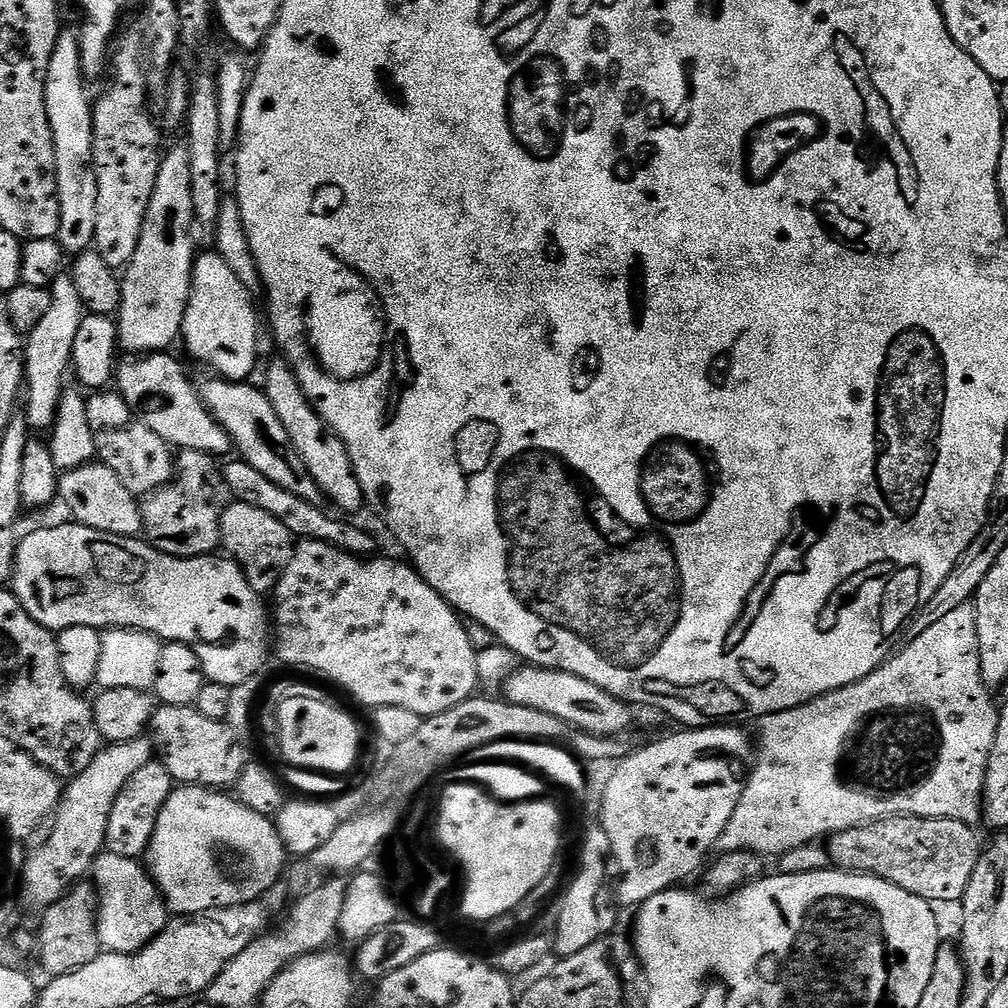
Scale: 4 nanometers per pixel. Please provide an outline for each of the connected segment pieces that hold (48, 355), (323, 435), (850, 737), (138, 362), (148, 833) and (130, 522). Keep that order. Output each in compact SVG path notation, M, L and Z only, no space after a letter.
M61 274L60 277L52 284L50 289L50 310L34 326L34 330L27 333L26 343L23 345L24 350L24 384L26 385L26 396L28 392L28 401L23 401L22 415L28 420L29 429L44 428L51 429L52 423L56 420L56 411L62 390L66 387L64 380L64 371L69 371L72 362L72 351L74 350L74 338L78 335L78 326L82 326L86 309L82 298L78 298L78 286L74 286L71 275Z
M277 358L277 360L269 362L268 369L264 372L262 390L266 394L270 406L274 406L279 421L282 422L290 436L294 450L301 455L302 462L306 464L306 469L310 470L311 477L317 482L325 499L344 512L357 511L356 513L359 513L365 507L366 501L362 486L356 477L356 471L352 469L350 454L346 450L342 438L335 432L326 430L323 418L316 413L314 406L306 398L298 378L287 360Z
M969 602L958 606L958 610L953 610L952 613L946 614L946 618L940 619L938 622L934 622L934 626L930 626L926 630L922 630L922 634L912 636L909 639L909 644L901 650L900 653L893 655L891 659L880 665L879 668L870 673L864 680L859 680L857 684L847 684L844 688L839 688L833 692L827 692L824 696L814 698L810 702L805 704L799 704L794 706L790 710L782 710L781 712L770 712L767 716L759 717L758 724L760 724L760 740L758 736L758 751L756 753L756 759L745 779L744 789L742 790L742 798L738 798L738 806L734 810L734 814L730 818L730 822L726 822L726 830L722 830L722 834L718 838L716 848L721 853L727 852L742 852L749 851L755 853L761 858L779 858L783 856L785 852L790 851L792 848L802 847L804 845L811 845L813 842L819 841L819 836L823 838L830 838L833 833L841 832L842 830L848 830L850 828L857 828L863 824L868 824L872 820L881 820L884 816L921 816L922 818L942 818L943 820L953 820L954 822L962 822L963 824L970 824L973 826L979 825L982 820L982 801L984 798L984 779L986 778L986 770L988 769L988 763L990 762L990 754L992 753L992 747L994 746L994 738L998 734L998 722L1000 721L1000 708L998 704L992 701L993 693L987 688L980 680L980 655L978 654L978 618L976 617L976 605Z
M153 352L124 359L119 361L114 373L114 388L136 413L140 423L150 426L158 438L176 450L209 452L217 458L227 457L227 452L233 451L230 434L212 417L197 385L196 388L192 385L191 378L172 354Z
M153 758L126 786L122 786L122 794L114 798L114 810L110 810L110 822L106 822L106 838L104 839L107 851L122 854L122 858L131 860L143 857L147 853L154 826L158 822L158 814L162 806L166 806L166 798L170 798L174 781L166 766L159 759Z
M93 462L63 473L58 480L59 503L68 507L68 512L75 523L102 530L106 534L118 534L119 536L139 537L144 531L142 526L142 514L140 513L141 501L122 486L118 474L110 470L105 464Z

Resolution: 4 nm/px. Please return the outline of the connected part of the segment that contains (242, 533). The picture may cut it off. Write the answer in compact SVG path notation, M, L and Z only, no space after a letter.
M232 502L222 514L220 538L223 551L228 551L225 553L244 571L244 577L254 591L261 594L271 593L282 578L288 559L292 557L294 537L286 526L278 518L274 518L274 514L258 510L258 506Z

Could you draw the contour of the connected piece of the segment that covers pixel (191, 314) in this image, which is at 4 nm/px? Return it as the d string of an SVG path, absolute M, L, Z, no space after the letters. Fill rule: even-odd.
M215 250L201 251L192 265L192 289L188 299L188 309L184 319L182 344L196 360L201 360L208 368L213 368L217 377L229 382L244 382L256 368L256 308L252 305L253 293L238 282L238 274L226 266L220 253Z

